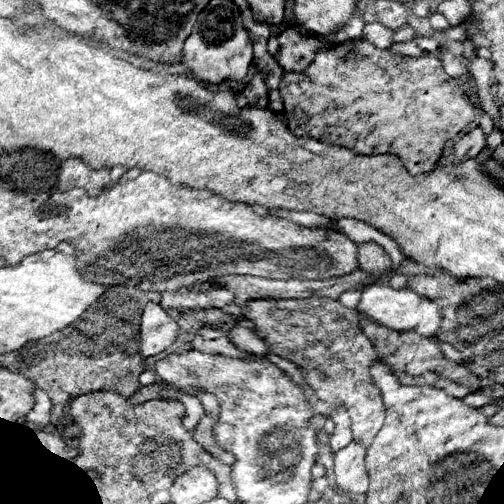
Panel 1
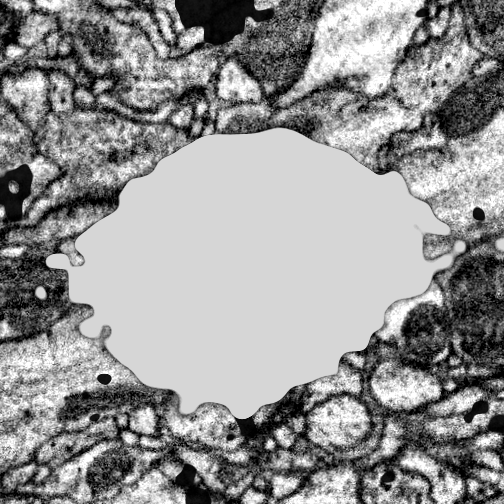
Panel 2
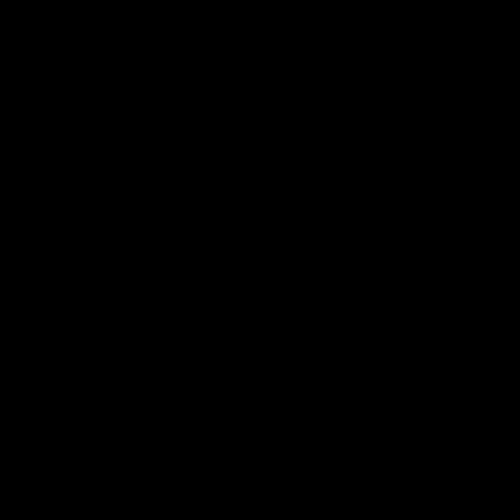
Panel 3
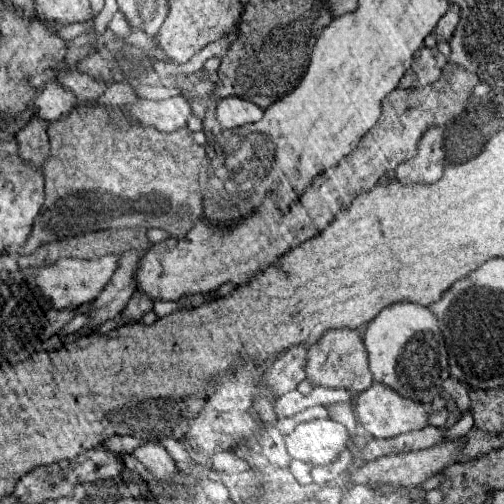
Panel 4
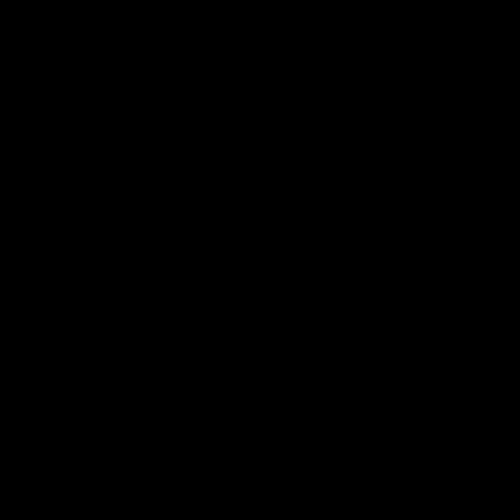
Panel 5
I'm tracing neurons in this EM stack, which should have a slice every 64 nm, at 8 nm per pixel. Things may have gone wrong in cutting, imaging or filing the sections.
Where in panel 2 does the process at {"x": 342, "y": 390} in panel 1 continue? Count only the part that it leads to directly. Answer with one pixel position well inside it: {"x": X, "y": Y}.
{"x": 102, "y": 158}

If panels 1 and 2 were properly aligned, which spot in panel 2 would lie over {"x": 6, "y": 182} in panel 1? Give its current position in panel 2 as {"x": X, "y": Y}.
{"x": 480, "y": 87}

